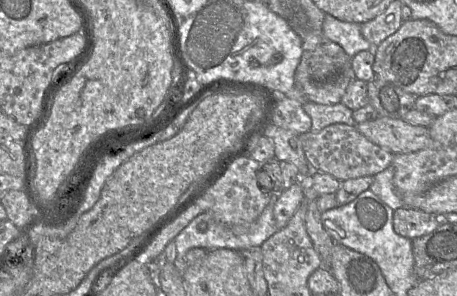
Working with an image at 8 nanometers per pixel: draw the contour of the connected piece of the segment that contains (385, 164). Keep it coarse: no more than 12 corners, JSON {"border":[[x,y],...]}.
{"border":[[331,124],[299,140],[313,172],[340,181],[374,176],[395,155],[356,125]]}

